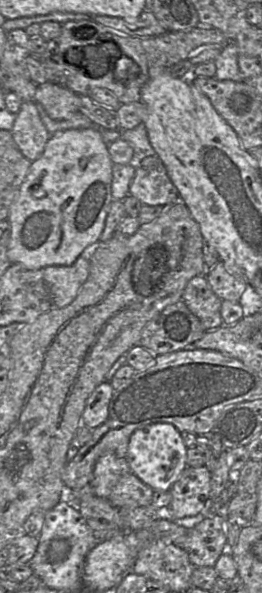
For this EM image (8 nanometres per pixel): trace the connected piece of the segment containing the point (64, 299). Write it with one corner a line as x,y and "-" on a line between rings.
96,245
87,247
70,266
51,265
42,269
55,308
69,305
89,276
90,256

